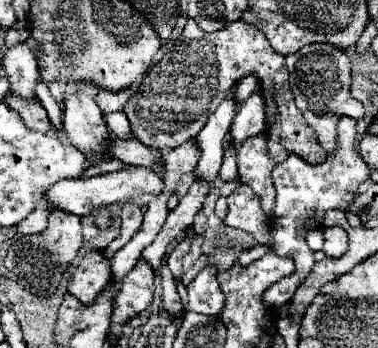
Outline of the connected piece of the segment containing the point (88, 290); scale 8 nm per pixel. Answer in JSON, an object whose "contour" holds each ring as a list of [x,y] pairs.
{"contour":[[[90,252],[82,258],[72,280],[68,284],[68,292],[74,294],[80,302],[92,304],[96,294],[110,284],[110,262],[102,258],[100,252]]]}

